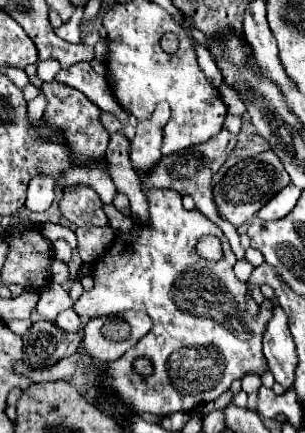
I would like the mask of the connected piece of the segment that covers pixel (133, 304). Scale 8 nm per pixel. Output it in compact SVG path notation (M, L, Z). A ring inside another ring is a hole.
M155 189L147 193L149 199L149 223L135 225L131 233L117 235L109 253L93 265L93 281L95 287L91 291L85 291L79 301L75 303L75 311L81 317L87 315L115 315L121 311L143 311L151 317L153 327L149 335L137 341L137 347L133 351L127 351L121 355L121 359L115 359L115 363L107 363L95 385L99 389L137 389L137 413L153 413L159 417L183 411L189 413L195 407L209 403L223 395L235 379L241 379L245 373L257 373L261 375L267 371L267 363L261 351L261 337L265 331L265 325L271 317L273 301L265 301L261 305L259 317L251 317L245 311L245 283L241 283L235 273L235 255L229 247L229 241L225 239L225 233L207 219L201 211L187 211L181 205L181 195L171 189ZM203 235L215 235L223 243L223 261L213 263L197 257L195 243ZM135 357L147 357L153 363L153 375L147 377L147 381L139 375L135 375L131 363Z

